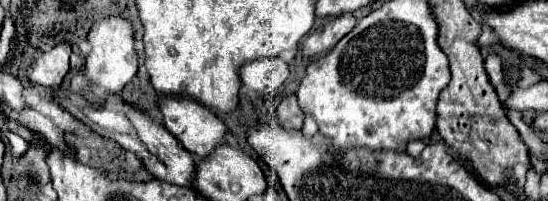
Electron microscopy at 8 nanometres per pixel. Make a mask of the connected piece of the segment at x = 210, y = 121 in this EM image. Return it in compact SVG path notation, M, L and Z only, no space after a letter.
M164 97L158 99L158 109L162 113L164 119L164 127L184 145L186 151L190 151L194 157L202 159L206 155L210 155L210 151L218 145L224 143L224 135L226 135L226 125L204 105L186 99L186 97Z

